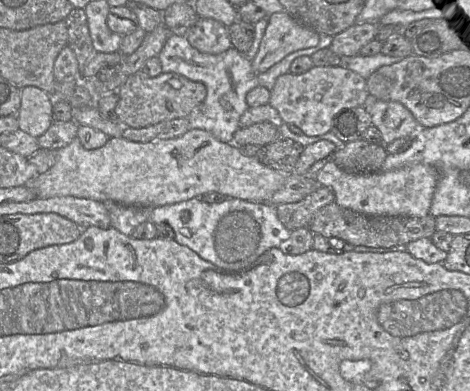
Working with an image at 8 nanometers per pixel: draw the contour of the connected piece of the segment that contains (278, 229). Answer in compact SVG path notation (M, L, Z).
M199 198L148 209L148 218L154 224L166 223L175 233L174 240L191 249L202 259L230 273L244 273L252 268L269 249L279 247L287 240L291 230L279 220L276 207L268 202L251 202L239 198L228 198L221 203L207 203Z

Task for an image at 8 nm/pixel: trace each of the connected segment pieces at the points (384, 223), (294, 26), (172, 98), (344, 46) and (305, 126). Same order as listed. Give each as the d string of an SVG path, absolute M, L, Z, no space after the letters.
M330 203L317 211L308 228L313 234L336 237L351 245L373 248L406 246L420 238L431 238L436 232L435 217L432 215L424 217L368 216L339 206L337 203Z
M274 13L268 18L258 53L252 61L258 74L267 71L288 54L317 46L320 34L295 19L288 13Z
M139 71L128 77L117 90L117 94L117 121L125 127L143 128L162 121L187 117L205 100L207 89L201 82L192 81L176 73L162 72L151 78Z
M378 22L354 23L346 30L334 35L329 48L341 57L358 55L363 46L376 38L378 30Z
M314 65L311 69L301 74L288 72L280 75L271 90L269 104L279 112L285 123L299 127L307 136L320 136L331 131L333 118L339 111L346 108L364 106L369 95L366 79L349 68L342 65Z

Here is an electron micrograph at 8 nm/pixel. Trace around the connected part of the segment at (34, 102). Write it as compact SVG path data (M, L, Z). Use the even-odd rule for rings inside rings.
M37 87L21 89L21 106L16 115L19 129L33 137L44 134L53 122L53 98Z

